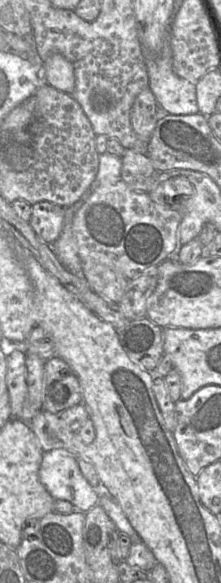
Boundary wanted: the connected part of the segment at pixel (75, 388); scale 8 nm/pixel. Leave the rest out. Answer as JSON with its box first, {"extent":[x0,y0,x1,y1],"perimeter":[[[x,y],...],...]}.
{"extent":[42,356,82,414],"perimeter":[[[59,356],[45,361],[42,381],[42,408],[53,414],[82,403],[77,376]]]}

